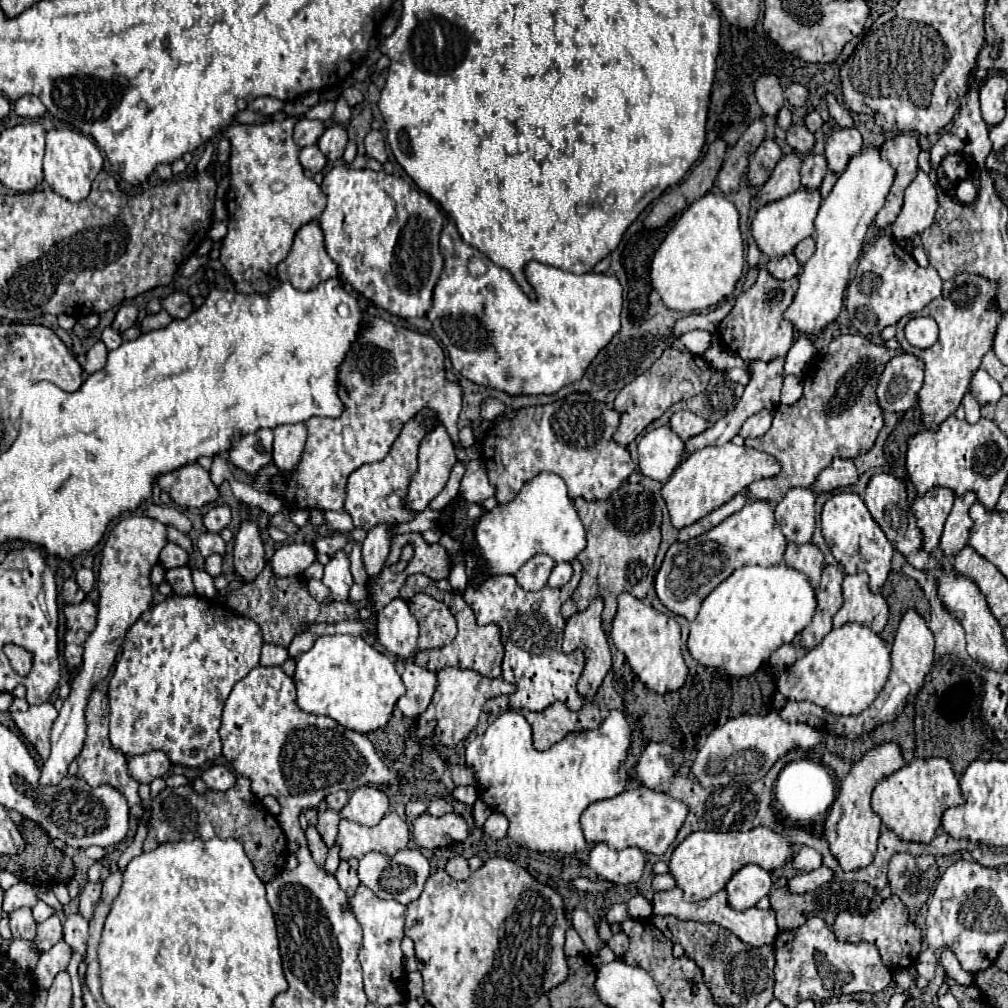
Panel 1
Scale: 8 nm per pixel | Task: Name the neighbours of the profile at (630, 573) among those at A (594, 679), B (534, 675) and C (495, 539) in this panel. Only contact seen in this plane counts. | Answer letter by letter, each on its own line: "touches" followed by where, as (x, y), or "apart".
A: touches (603, 606)
B: touches (579, 577)
C: touches (583, 526)

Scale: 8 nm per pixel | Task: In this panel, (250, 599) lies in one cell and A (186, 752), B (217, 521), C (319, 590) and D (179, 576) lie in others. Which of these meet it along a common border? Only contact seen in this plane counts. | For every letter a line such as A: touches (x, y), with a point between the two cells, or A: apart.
A: touches (246, 617)
B: apart
C: touches (312, 595)
D: apart

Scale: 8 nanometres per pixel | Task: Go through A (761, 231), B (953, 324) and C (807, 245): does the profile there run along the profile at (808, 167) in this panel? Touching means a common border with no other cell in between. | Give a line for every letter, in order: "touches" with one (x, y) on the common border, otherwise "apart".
A: touches (810, 187)
B: apart
C: apart

